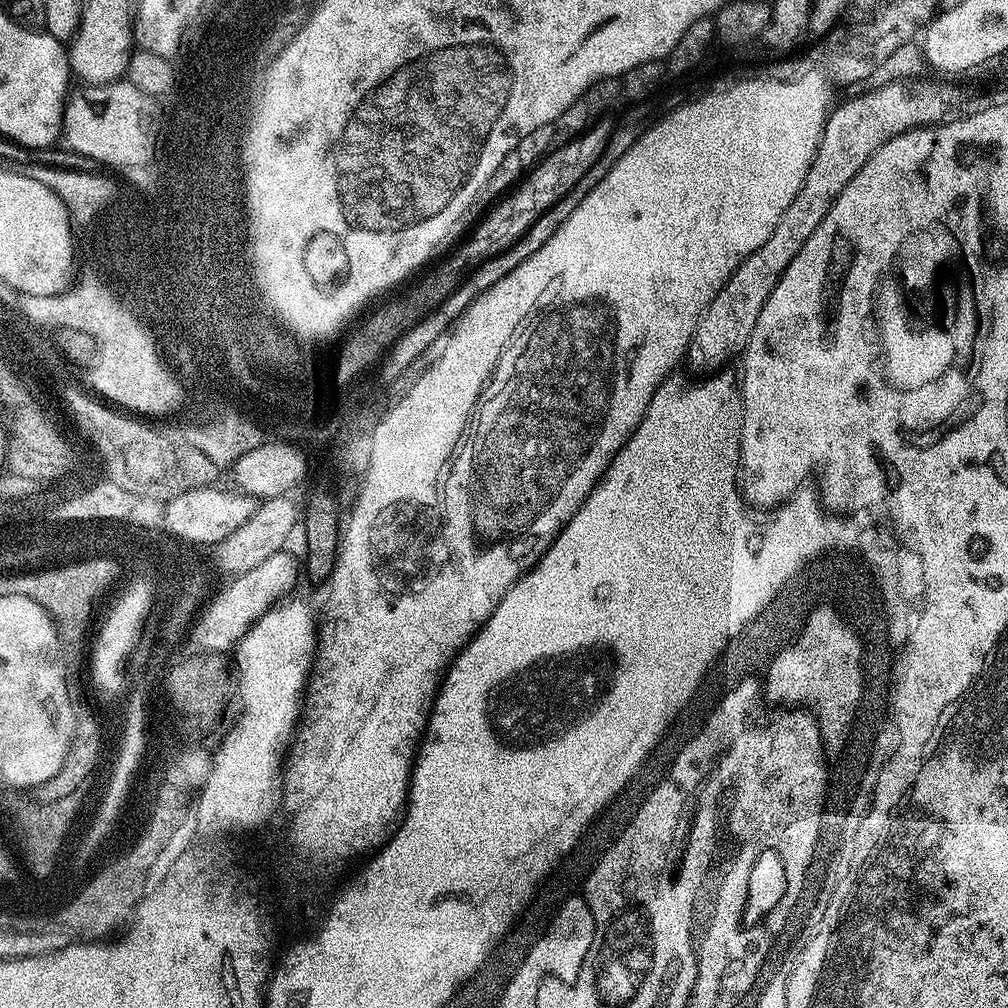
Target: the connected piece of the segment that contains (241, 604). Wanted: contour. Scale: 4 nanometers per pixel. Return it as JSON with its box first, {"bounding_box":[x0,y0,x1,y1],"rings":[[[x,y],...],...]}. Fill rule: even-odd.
{"bounding_box":[190,550,298,652],"rings":[[[288,550],[272,552],[270,558],[266,558],[264,562],[258,562],[258,566],[254,566],[254,570],[246,570],[240,576],[233,576],[227,582],[228,585],[207,603],[200,608],[198,615],[195,617],[194,623],[190,628],[190,640],[192,644],[200,652],[224,652],[235,649],[236,645],[244,639],[245,632],[260,619],[263,612],[269,611],[277,602],[283,601],[284,596],[296,584],[296,568],[298,572],[298,560],[288,553]]]}

